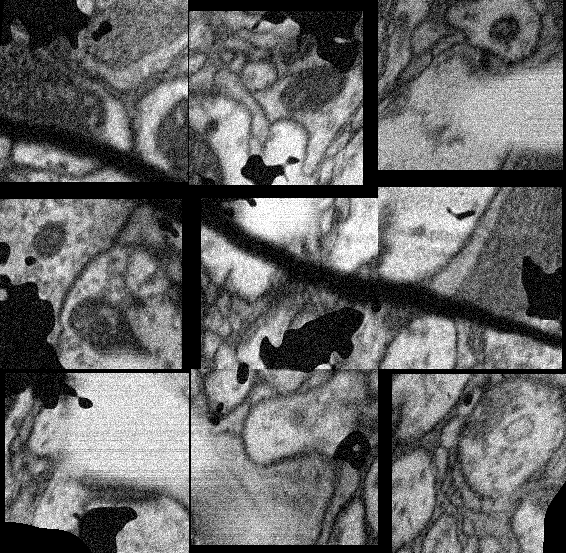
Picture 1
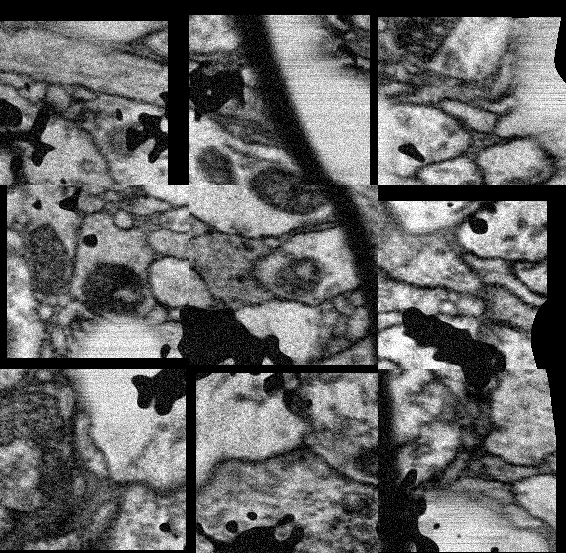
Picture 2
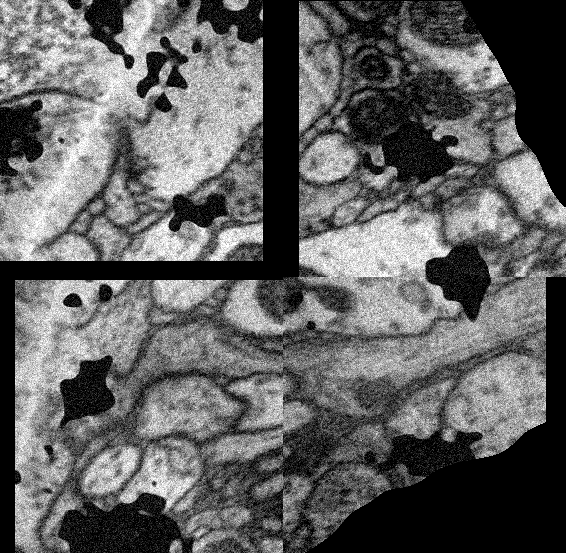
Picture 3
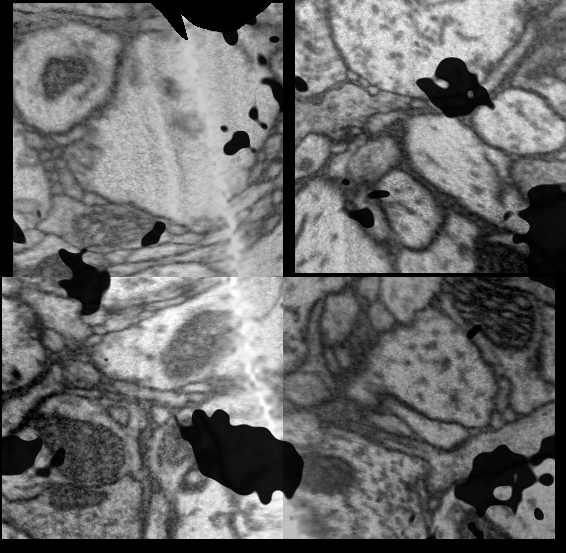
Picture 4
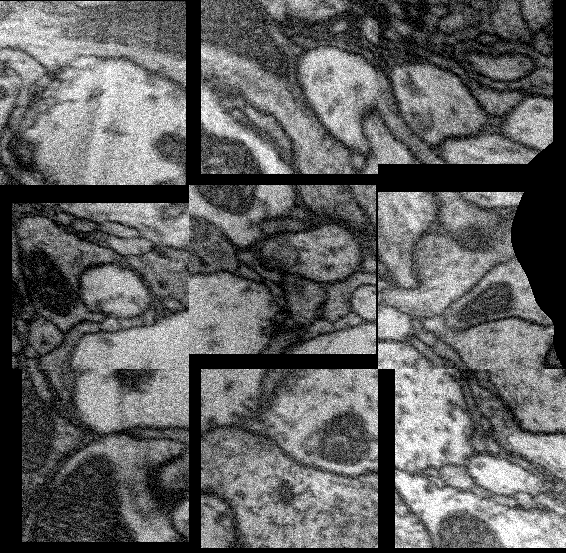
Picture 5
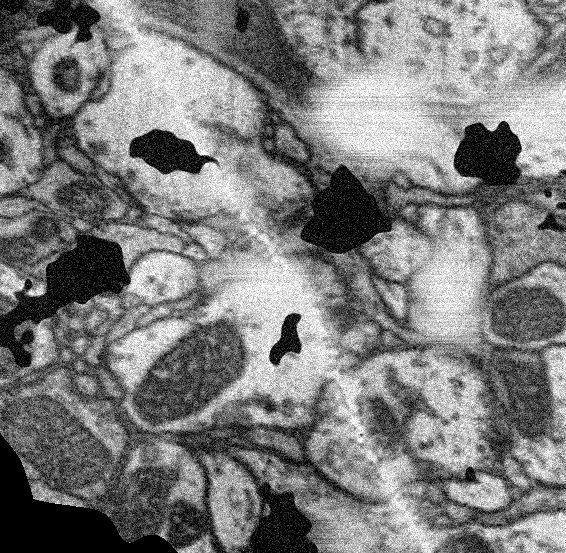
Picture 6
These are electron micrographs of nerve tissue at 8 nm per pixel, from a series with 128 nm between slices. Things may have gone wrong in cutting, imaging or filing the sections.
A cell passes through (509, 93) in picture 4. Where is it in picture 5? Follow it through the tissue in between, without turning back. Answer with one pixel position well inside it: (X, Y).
(430, 101)

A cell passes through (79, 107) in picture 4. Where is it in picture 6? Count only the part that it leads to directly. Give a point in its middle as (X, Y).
(63, 72)

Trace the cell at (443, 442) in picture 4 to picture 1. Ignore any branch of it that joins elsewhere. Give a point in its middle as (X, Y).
(50, 428)

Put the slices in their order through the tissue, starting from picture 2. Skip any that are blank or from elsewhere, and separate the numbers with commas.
2, 3, 5, 1, 6, 4

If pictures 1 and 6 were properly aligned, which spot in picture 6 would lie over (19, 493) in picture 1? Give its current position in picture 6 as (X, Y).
(556, 518)

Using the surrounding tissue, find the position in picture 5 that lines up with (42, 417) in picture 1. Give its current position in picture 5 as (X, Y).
(476, 480)

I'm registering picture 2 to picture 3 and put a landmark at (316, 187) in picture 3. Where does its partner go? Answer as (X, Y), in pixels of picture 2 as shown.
(196, 265)

